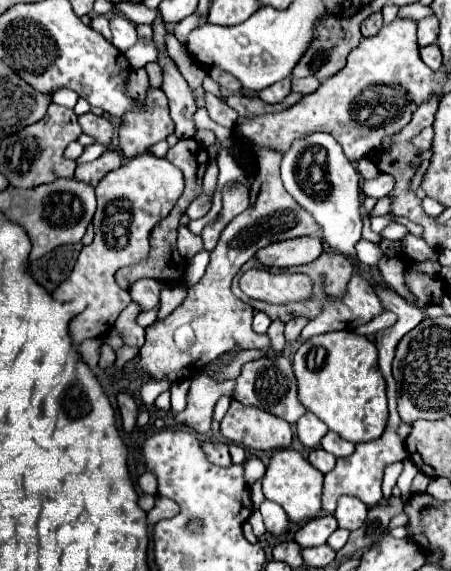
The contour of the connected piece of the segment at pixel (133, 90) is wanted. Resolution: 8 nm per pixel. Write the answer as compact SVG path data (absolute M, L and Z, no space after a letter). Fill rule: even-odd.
M136 69L132 71L132 75L128 77L128 93L132 97L138 97L138 99L146 99L146 93L148 93L148 75L144 69Z

